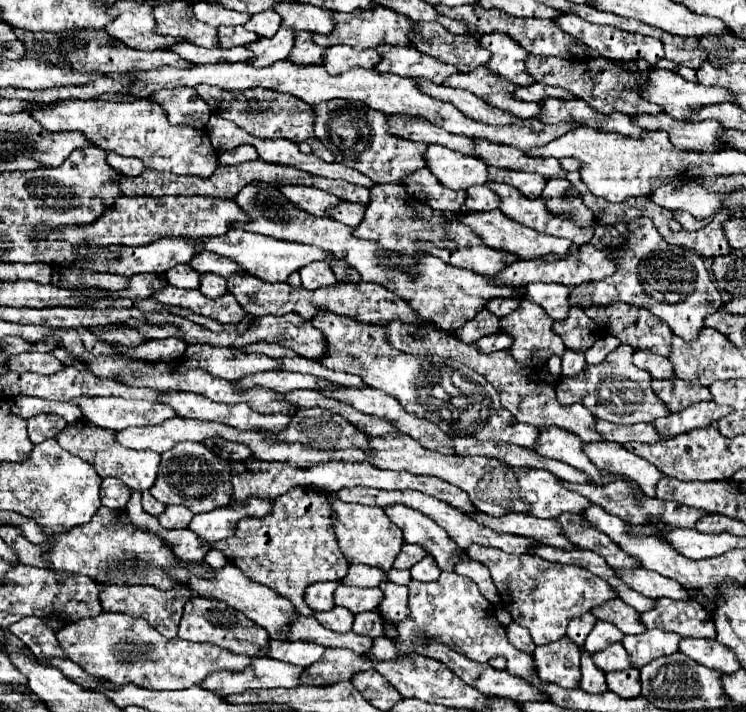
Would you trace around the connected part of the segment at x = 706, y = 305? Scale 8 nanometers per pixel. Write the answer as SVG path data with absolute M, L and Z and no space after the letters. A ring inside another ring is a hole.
M636 218L620 224L598 224L590 244L604 250L608 256L616 256L612 258L616 272L610 278L574 286L568 296L570 306L588 308L626 302L630 306L650 310L654 316L664 320L676 336L692 340L700 332L702 320L708 314L714 314L722 304L720 292L716 290L704 260L694 250L668 244L648 218Z

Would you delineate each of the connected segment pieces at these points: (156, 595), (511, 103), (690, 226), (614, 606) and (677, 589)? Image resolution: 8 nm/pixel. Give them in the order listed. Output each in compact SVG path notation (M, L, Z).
M108 584L102 586L100 592L100 602L106 612L124 612L134 618L144 618L148 620L160 634L166 638L174 638L178 632L178 622L182 618L184 604L192 598L192 592L184 586L172 586L170 590L156 590L154 586L118 586L118 584Z
M480 66L472 72L460 72L454 74L452 78L448 78L448 82L444 82L446 86L460 86L464 90L470 90L472 94L476 94L478 98L482 98L484 102L510 112L512 116L518 116L522 120L526 118L536 118L540 114L538 110L538 102L522 102L514 98L514 90L518 88L514 82L508 82L506 78L502 78L500 74L494 74L488 70L488 66Z
M676 210L674 212L674 218L682 224L682 228L686 228L686 230L700 230L700 226L706 226L712 218L706 218L706 220L696 220L692 214L688 214L688 212L680 212L680 210Z
M620 598L608 600L596 608L590 610L598 620L606 620L610 624L614 624L616 628L620 628L624 634L640 634L646 628L640 626L640 622L636 622L636 610L630 608L628 604L624 604Z
M622 568L614 570L616 576L628 584L632 590L648 596L648 598L672 598L672 600L686 600L686 590L674 582L672 578L666 578L662 574L656 574L646 568Z

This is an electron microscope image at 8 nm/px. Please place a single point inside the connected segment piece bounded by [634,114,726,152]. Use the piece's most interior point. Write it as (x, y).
(704, 136)

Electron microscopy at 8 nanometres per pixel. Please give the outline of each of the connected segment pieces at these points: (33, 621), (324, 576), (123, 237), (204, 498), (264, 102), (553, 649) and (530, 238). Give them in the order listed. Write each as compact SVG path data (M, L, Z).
M36 616L24 618L20 622L14 622L8 628L14 636L18 636L24 644L28 644L28 648L32 650L32 654L38 660L50 660L50 658L68 658L64 654L64 650L58 644L56 632L42 620Z
M292 488L280 498L276 498L270 514L262 518L244 518L238 522L238 530L233 536L216 542L216 548L224 552L228 560L234 560L234 564L244 570L244 574L258 584L264 584L278 592L280 596L288 598L294 608L304 616L314 616L314 612L304 602L304 590L314 582L326 582L326 580L340 580L348 572L348 562L344 560L344 554L336 542L334 530L332 530L332 510L328 510L328 502L320 498L318 490L304 490L304 488Z
M118 196L104 214L88 226L66 226L64 230L50 234L64 240L76 242L100 242L100 244L120 244L120 246L146 246L158 238L184 236L184 238L212 238L228 232L232 222L246 222L248 216L232 200L204 198L204 196Z
M180 442L172 450L162 454L160 478L156 480L156 486L152 486L150 494L164 506L182 504L182 506L188 506L194 514L224 508L230 504L230 494L232 494L228 468L230 468L230 464L226 460L218 458L204 444Z
M198 84L196 90L216 116L234 122L248 134L258 136L258 138L270 138L270 136L288 138L296 144L306 142L312 146L312 150L318 158L332 162L332 154L312 134L312 106L308 106L300 98L294 98L294 96L282 94L282 92L274 92L274 90L262 90L262 88L250 88L250 90L244 90L244 94L238 94L238 92L228 92L228 90L216 88L216 86Z
M570 638L536 646L534 662L536 672L544 682L556 682L564 688L578 686L580 682L580 648Z
M492 210L492 212L468 212L462 214L458 218L460 222L472 226L472 230L476 230L476 234L482 236L482 240L486 242L486 246L496 248L496 250L504 250L510 254L516 254L520 260L532 260L532 258L544 258L544 256L568 256L568 250L572 246L572 242L568 242L566 238L556 238L550 234L542 234L536 232L532 228L526 228L514 220L510 220L508 216L504 216L500 210Z

